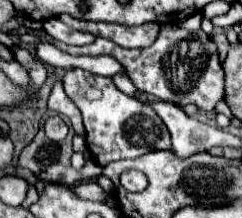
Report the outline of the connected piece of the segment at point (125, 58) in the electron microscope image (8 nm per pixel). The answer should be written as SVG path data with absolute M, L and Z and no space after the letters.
M182 27L162 29L158 39L150 47L144 47L144 49L124 49L108 39L96 39L90 45L72 47L66 43L56 43L54 39L48 39L44 35L36 35L32 31L21 35L20 39L24 43L50 41L58 49L62 49L70 55L112 55L126 69L130 81L136 85L138 91L150 93L150 95L158 97L160 101L168 101L178 107L186 107L188 103L194 103L200 111L214 111L216 105L226 95L224 71L222 71L216 43L204 31L188 31Z

